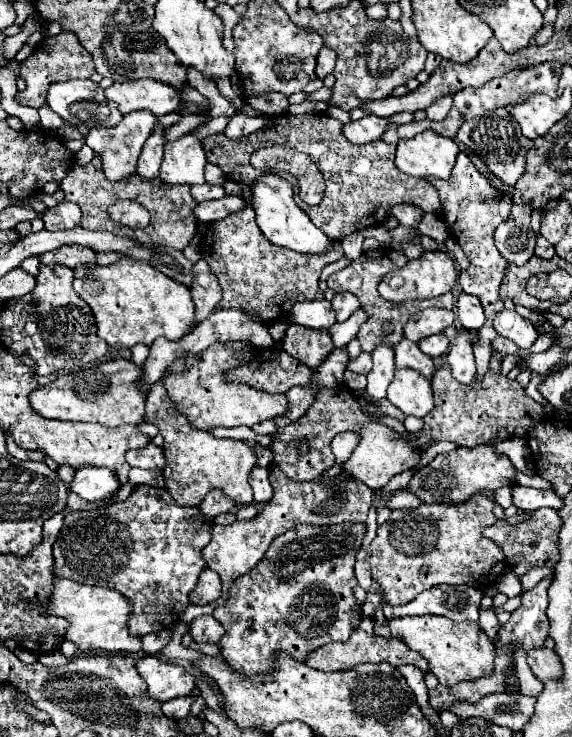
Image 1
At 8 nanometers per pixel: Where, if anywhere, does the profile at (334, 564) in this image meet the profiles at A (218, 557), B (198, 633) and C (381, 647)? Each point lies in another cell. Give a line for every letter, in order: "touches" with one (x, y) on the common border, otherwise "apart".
A: touches (271, 543)
B: touches (221, 626)
C: touches (331, 642)

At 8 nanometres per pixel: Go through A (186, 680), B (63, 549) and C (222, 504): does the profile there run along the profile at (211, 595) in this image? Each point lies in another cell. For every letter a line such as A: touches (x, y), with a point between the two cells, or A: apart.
A: apart
B: touches (195, 585)
C: apart

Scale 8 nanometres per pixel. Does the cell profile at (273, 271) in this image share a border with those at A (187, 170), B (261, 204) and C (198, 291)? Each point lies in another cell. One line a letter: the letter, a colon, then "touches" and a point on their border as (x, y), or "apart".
A: apart
B: touches (282, 246)
C: touches (216, 279)

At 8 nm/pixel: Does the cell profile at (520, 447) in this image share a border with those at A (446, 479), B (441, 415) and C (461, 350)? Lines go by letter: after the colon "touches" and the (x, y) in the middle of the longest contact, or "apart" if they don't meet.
A: touches (508, 458)
B: touches (505, 439)
C: apart

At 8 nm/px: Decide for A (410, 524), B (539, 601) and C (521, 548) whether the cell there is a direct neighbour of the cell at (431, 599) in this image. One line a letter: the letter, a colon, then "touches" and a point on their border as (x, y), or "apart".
A: touches (430, 588)
B: apart
C: apart

